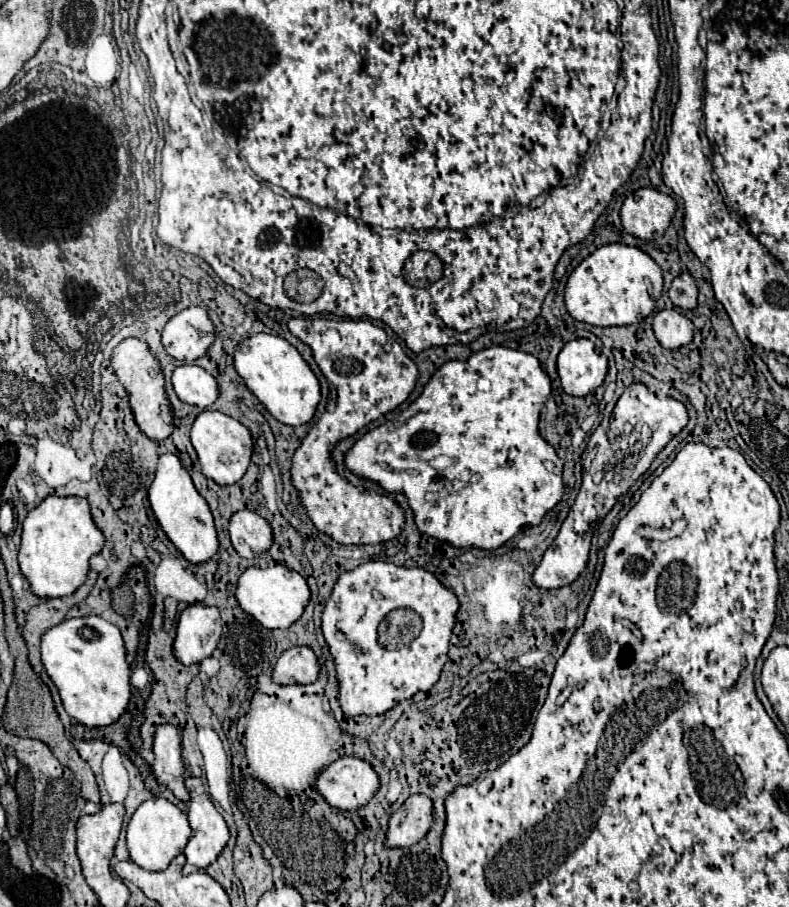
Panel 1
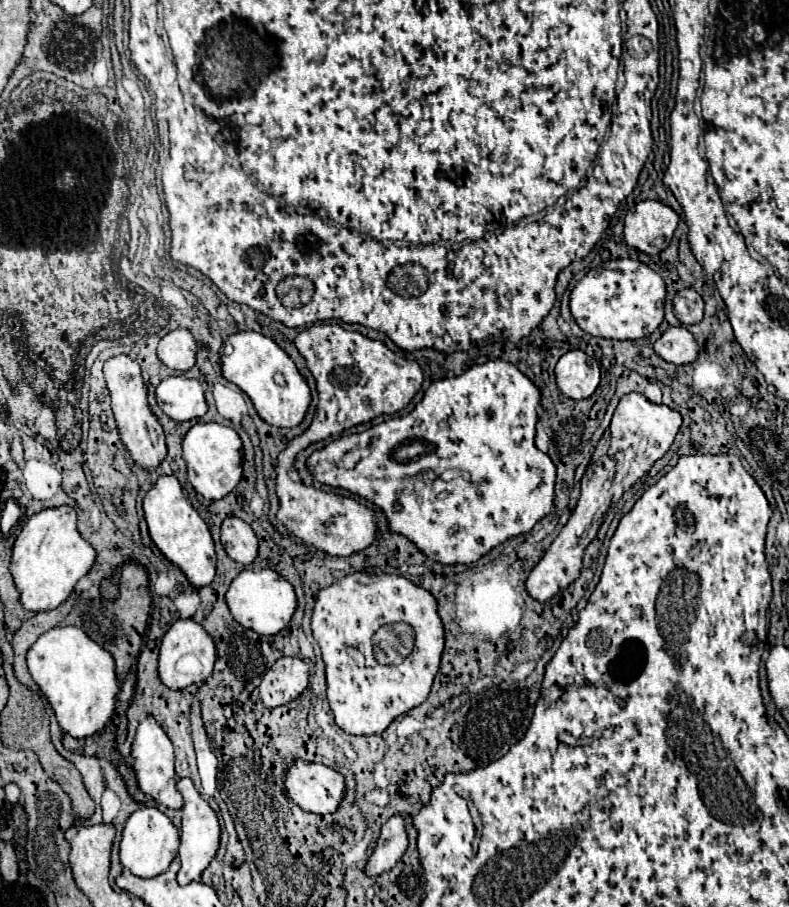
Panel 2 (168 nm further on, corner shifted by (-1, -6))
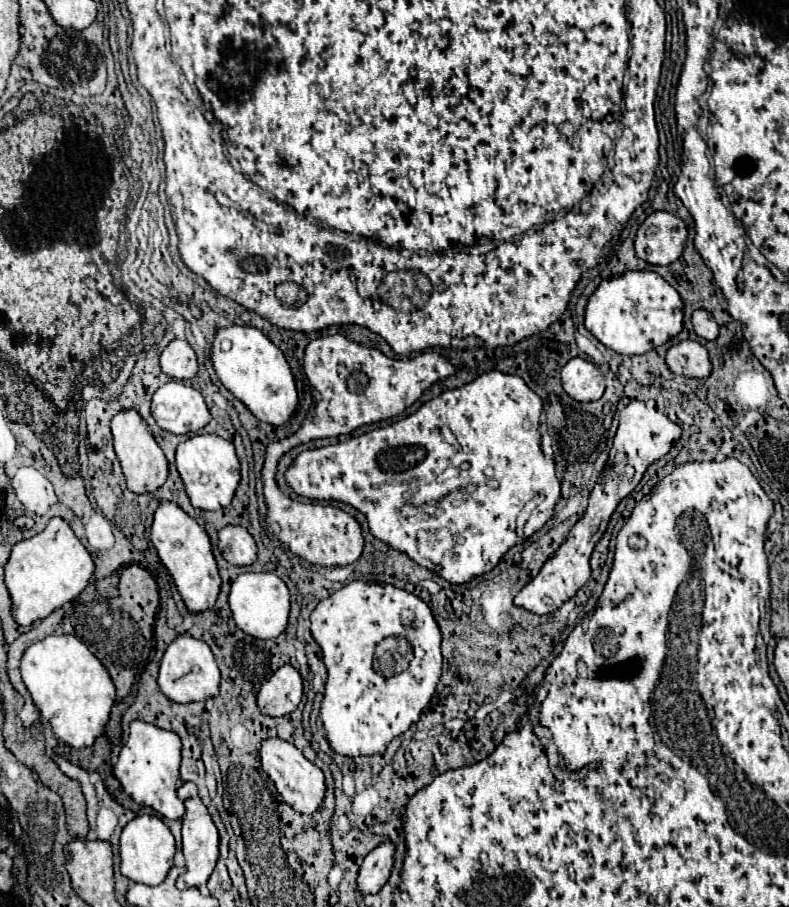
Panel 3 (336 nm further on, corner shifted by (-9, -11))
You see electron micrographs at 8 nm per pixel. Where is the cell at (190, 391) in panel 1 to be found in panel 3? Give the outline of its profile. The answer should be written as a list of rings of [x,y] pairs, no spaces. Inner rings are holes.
[[[168,381],[152,397],[152,417],[172,435],[200,431],[212,417],[198,389],[180,381]]]

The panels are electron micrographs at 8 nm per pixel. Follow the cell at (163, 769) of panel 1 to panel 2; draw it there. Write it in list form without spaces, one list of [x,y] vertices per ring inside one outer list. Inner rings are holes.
[[[146,718],[136,732],[136,740],[132,746],[132,756],[134,756],[134,772],[138,776],[140,788],[150,794],[156,802],[166,804],[168,808],[182,808],[184,798],[180,798],[180,792],[176,790],[176,772],[174,772],[174,748],[162,726],[154,718]]]

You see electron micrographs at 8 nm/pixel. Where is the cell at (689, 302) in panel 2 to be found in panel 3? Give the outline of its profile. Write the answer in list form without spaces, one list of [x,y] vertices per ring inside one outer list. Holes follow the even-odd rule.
[[[694,311],[692,323],[694,323],[694,331],[698,337],[702,337],[706,341],[716,341],[718,323],[712,319],[712,315],[708,315],[708,311]]]

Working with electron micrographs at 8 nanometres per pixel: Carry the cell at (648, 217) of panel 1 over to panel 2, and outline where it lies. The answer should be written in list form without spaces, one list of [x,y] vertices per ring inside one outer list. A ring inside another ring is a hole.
[[[642,200],[636,204],[634,212],[630,210],[626,214],[626,244],[646,254],[658,254],[670,244],[678,220],[678,214],[670,206],[658,200]]]

